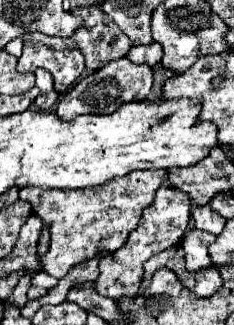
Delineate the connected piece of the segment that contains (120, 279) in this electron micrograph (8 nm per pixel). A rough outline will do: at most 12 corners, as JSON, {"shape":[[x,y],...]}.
{"shape":[[161,187],[127,243],[99,259],[93,287],[133,297],[143,263],[187,229],[191,199]]}

